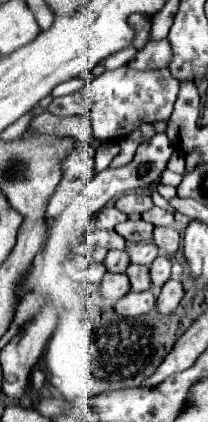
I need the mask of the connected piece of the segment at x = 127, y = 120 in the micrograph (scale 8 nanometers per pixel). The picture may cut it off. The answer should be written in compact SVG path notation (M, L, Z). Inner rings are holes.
M123 66L117 70L105 70L79 92L53 98L47 110L55 116L91 116L97 140L119 140L142 123L167 122L180 85L181 82L172 76L168 68L137 72Z

